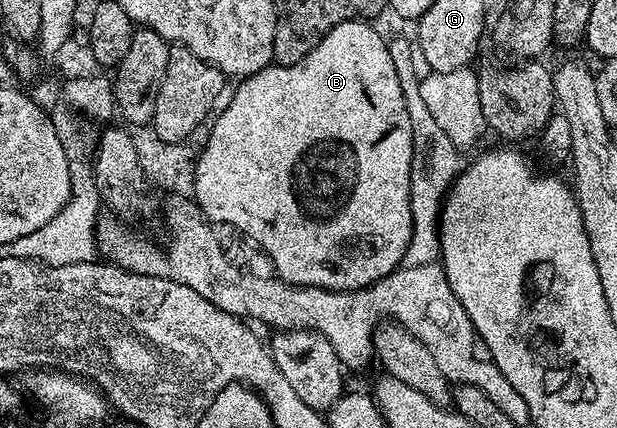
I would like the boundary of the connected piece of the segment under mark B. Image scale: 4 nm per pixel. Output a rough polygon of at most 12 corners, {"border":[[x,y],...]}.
{"border":[[362,19],[245,76],[192,198],[294,287],[412,237],[412,120]]}

